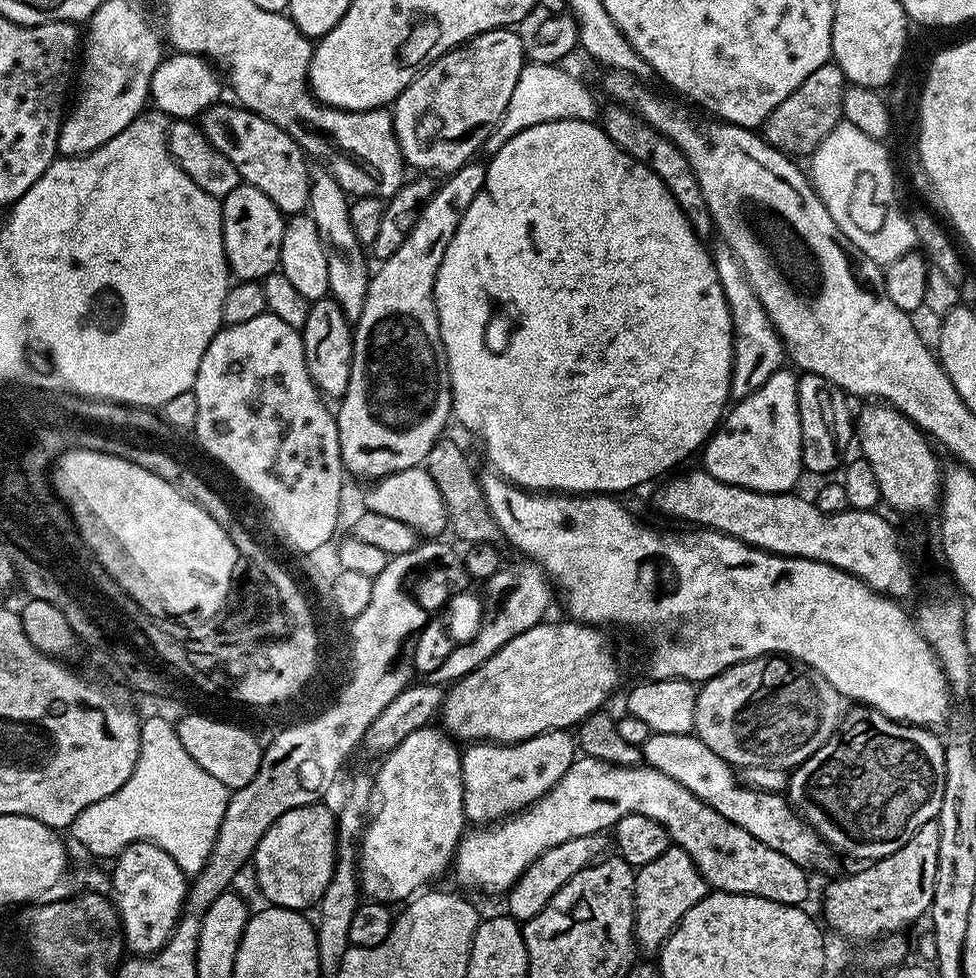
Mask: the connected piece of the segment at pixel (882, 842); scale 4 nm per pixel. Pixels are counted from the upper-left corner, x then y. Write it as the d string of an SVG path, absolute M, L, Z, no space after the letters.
M852 706L840 718L840 725L806 762L791 769L786 799L808 825L823 838L829 849L837 848L860 862L881 860L894 854L926 822L936 820L944 789L944 744L931 728L892 720L877 708Z

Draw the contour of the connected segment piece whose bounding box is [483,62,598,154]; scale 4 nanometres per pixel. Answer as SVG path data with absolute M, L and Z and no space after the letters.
M531 62L525 63L524 69L522 70L522 74L518 74L518 83L515 84L513 92L510 94L510 102L506 102L506 110L502 114L502 118L496 123L496 128L492 131L491 134L484 140L483 151L485 153L491 154L496 152L505 144L506 142L510 142L510 138L514 138L518 134L522 134L522 130L530 130L530 126L542 126L546 122L558 122L559 120L590 120L595 121L598 116L598 108L596 112L596 100L592 97L592 92L587 88L586 85L583 84L582 81L579 80L578 77L575 76L572 72L567 72L564 69L564 66L560 64L534 64Z

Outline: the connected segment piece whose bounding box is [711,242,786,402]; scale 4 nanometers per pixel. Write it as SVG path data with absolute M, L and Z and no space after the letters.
M717 243L717 248L711 249L712 261L716 263L718 278L722 282L722 290L726 294L726 302L732 319L732 373L730 374L730 397L733 401L745 400L750 394L754 394L763 386L774 373L781 371L786 364L786 353L784 350L784 339L778 334L778 330L770 322L762 302L758 302L758 294L750 286L738 258L730 250L726 243Z

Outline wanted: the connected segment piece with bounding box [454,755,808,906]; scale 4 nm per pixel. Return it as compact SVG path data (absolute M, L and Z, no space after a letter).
M581 755L573 760L570 770L558 778L558 782L546 795L534 803L491 826L476 826L465 831L460 837L460 845L454 857L454 873L456 880L464 888L473 888L476 894L504 894L516 885L516 879L528 869L534 858L541 856L547 848L558 846L562 842L570 842L570 838L595 836L605 830L615 829L616 824L626 814L642 814L646 818L654 818L668 831L669 841L675 847L686 850L698 866L698 870L708 883L709 889L718 892L737 892L743 896L761 896L770 902L803 905L808 896L808 876L801 865L790 862L786 854L778 854L766 842L754 838L742 826L730 822L730 818L722 818L718 810L714 810L706 802L702 802L682 782L674 782L670 774L662 774L662 770L654 770L643 763L636 765L611 764L598 758Z

